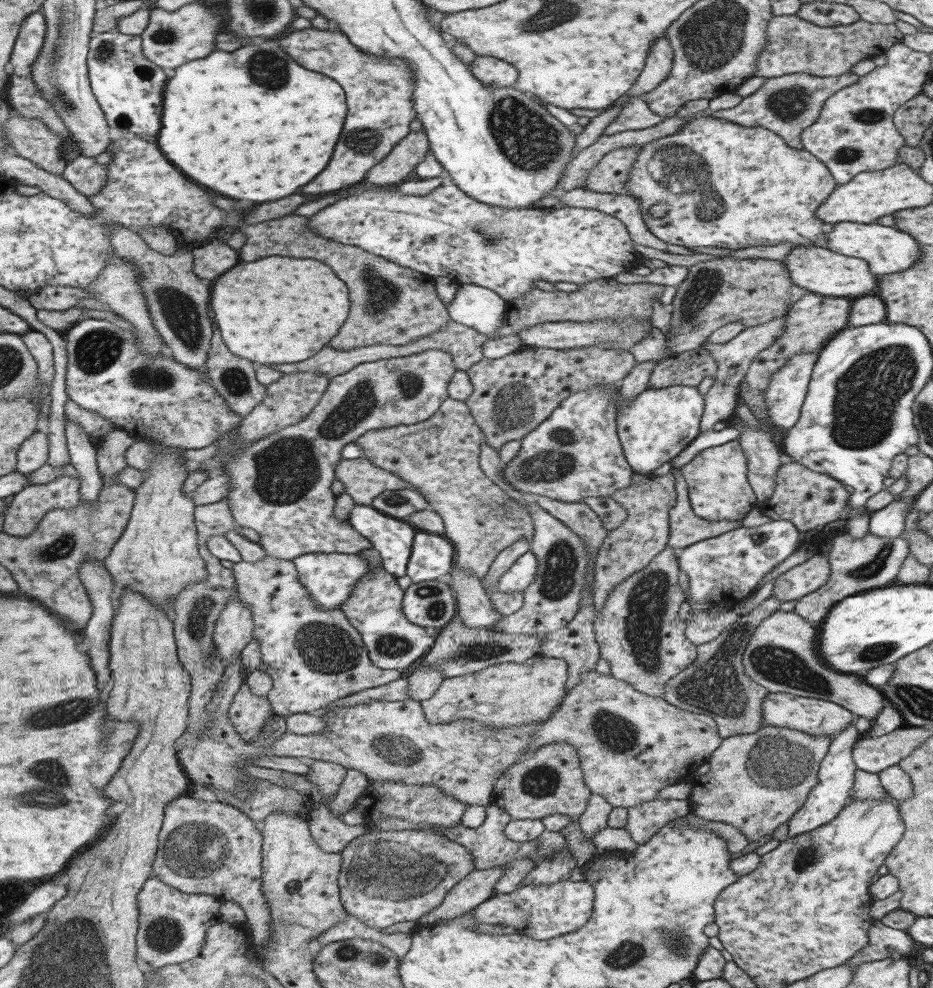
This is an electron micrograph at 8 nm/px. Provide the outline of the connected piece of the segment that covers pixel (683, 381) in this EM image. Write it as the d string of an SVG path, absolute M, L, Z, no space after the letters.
M699 346L659 361L651 369L648 384L650 388L675 385L697 387L705 377L714 377L716 370L717 364L711 354Z

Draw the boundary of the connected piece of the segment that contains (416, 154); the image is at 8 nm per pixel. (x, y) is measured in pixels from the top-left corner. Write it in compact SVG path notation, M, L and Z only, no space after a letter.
M409 131L406 136L364 176L375 187L396 185L405 180L428 152L424 131Z

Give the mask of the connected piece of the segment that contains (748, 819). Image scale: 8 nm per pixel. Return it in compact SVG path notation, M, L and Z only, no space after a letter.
M771 725L761 726L759 730L753 731L749 734L737 734L722 739L720 745L717 746L717 748L708 756L707 760L705 760L710 767L707 774L696 777L690 782L691 794L689 794L689 799L687 800L690 806L690 813L696 817L699 817L700 819L710 821L711 824L719 824L720 822L730 824L743 832L743 835L747 837L747 842L753 842L767 834L771 835L773 830L777 828L779 824L783 824L783 822L788 820L792 814L796 812L797 808L799 808L799 806L805 802L805 798L807 794L811 792L811 788L817 784L816 772L818 770L820 760L824 757L824 754L828 749L830 739L831 737L828 737L825 734L809 735L799 730Z

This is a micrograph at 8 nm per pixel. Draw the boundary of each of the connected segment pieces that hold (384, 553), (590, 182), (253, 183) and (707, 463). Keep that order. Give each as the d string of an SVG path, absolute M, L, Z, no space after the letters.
M355 505L348 515L350 526L363 537L369 539L372 548L379 554L382 569L395 578L405 574L406 565L411 553L413 536L417 530L403 520L383 516L371 506Z
M625 146L603 155L585 177L583 189L605 194L627 195L625 182L641 146Z
M269 40L261 42L257 46L243 46L243 48L237 48L233 52L211 52L207 58L199 58L199 60L185 62L185 64L177 66L175 72L173 72L173 78L167 79L164 85L161 128L158 130L159 136L156 135L154 138L164 158L167 158L179 172L183 172L193 182L197 182L197 184L201 184L201 186L217 192L217 194L223 194L223 196L229 196L229 198L235 198L235 200L249 200L249 202L257 202L257 204L289 196L299 186L313 180L327 166L331 152L335 148L335 142L339 138L343 118L345 118L345 96L343 96L343 90L339 88L339 84L333 82L331 78L323 76L323 74L309 72L309 70L297 66L295 62L291 62L291 58L287 58L279 50L279 46L275 42L276 40Z
M737 440L701 450L679 468L688 491L690 508L698 518L710 522L741 522L745 514L757 506L754 492L746 479L747 462Z

